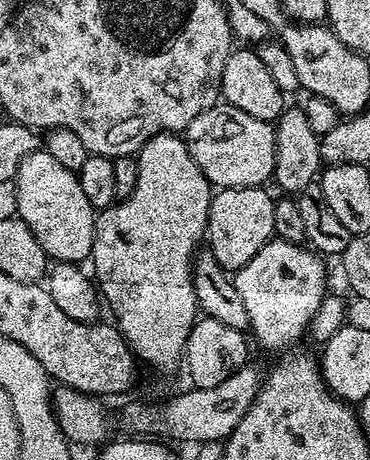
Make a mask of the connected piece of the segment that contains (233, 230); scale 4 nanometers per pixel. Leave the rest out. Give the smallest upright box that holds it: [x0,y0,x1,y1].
[205,186,275,273]

